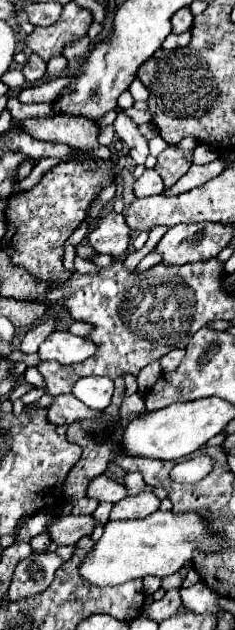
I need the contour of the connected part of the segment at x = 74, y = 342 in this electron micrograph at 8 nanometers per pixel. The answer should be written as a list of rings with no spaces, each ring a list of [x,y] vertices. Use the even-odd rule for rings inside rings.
[[[53,331],[39,347],[41,361],[57,361],[61,365],[83,363],[95,353],[95,345],[85,337],[75,337],[69,331]]]

